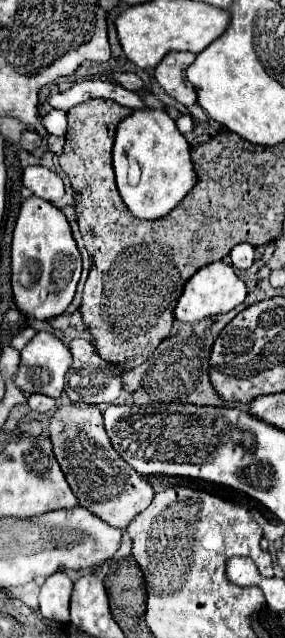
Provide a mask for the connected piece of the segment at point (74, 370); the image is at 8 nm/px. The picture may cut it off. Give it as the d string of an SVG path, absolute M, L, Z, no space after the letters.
M75 338L69 342L71 354L73 354L73 366L65 376L65 394L69 396L71 402L85 402L85 404L103 404L103 402L113 402L121 390L123 390L123 382L121 382L121 366L107 362L99 356L97 348L91 344L91 340L81 340Z

